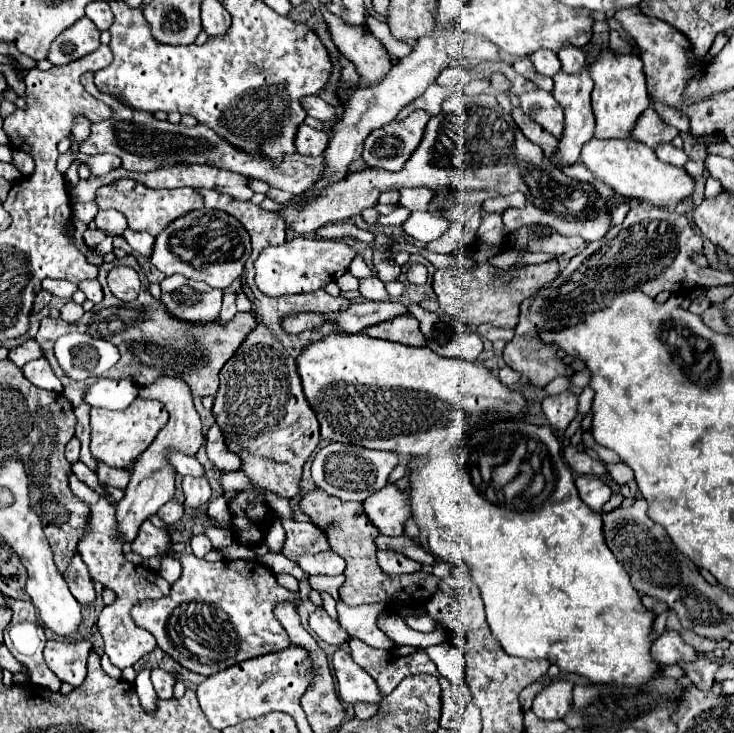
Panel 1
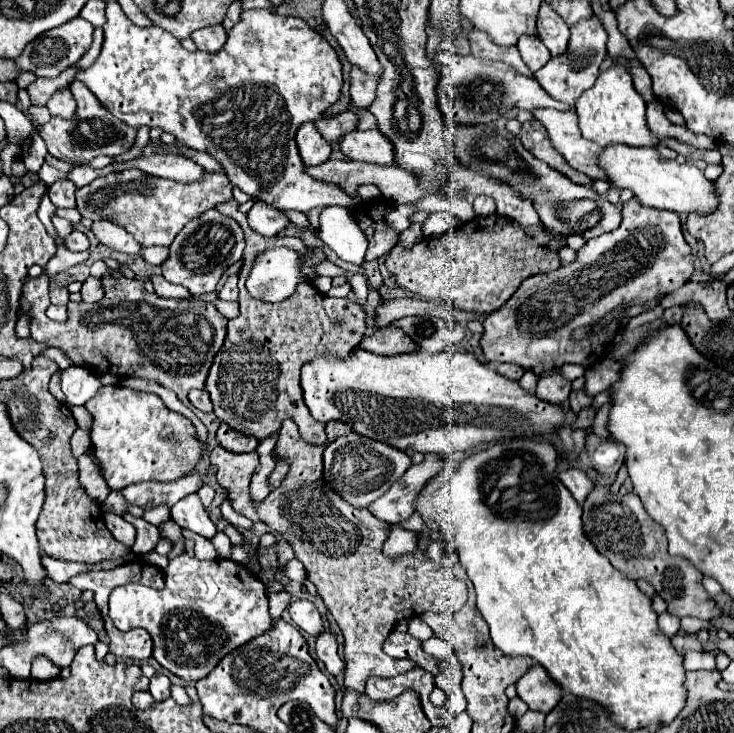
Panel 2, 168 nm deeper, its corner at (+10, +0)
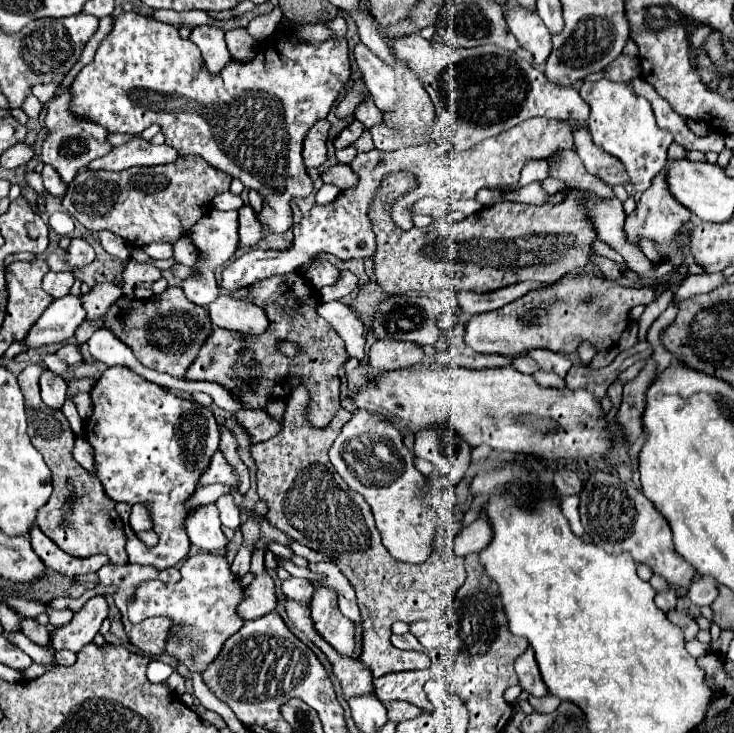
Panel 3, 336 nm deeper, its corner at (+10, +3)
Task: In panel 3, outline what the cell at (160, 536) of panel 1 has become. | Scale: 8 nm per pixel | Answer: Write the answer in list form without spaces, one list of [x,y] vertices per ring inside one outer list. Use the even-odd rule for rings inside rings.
[[[134,504],[130,512],[130,528],[134,532],[148,532],[152,528],[150,510],[146,510],[146,504]]]

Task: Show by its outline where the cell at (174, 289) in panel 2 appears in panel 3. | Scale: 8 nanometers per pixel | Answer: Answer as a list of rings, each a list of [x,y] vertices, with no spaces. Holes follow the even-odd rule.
[[[128,260],[126,268],[122,272],[122,278],[124,278],[123,295],[133,300],[135,299],[133,292],[134,284],[138,284],[138,282],[156,282],[156,280],[162,278],[162,272],[156,266],[136,264],[136,262]]]

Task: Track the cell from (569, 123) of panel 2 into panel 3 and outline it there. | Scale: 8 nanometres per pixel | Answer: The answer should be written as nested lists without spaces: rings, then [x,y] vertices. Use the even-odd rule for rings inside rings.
[[[574,126],[572,136],[574,136],[574,152],[580,156],[590,174],[598,176],[608,186],[628,182],[624,164],[616,156],[610,156],[602,152],[602,148],[598,148],[586,126]]]

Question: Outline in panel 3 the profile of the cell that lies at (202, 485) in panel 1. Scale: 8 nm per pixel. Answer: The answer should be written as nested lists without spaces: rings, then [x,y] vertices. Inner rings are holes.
[[[214,504],[196,506],[186,514],[184,520],[190,542],[202,550],[224,550],[226,538],[220,530],[220,518]]]

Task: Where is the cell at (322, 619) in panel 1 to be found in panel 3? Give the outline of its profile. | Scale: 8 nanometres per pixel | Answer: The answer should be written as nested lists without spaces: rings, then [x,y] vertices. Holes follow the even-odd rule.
[[[290,578],[290,580],[282,582],[282,592],[284,592],[290,600],[294,600],[294,602],[310,606],[314,586],[312,586],[310,580],[304,580],[304,578]]]

